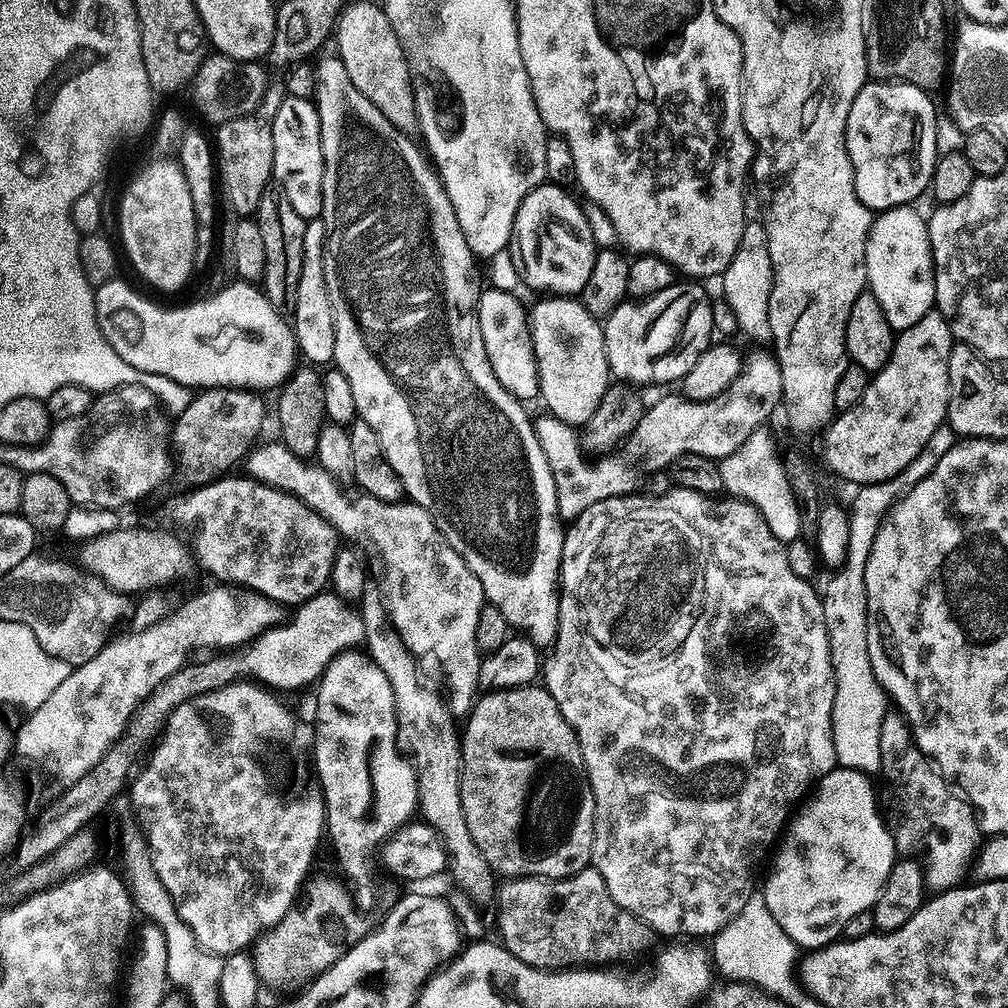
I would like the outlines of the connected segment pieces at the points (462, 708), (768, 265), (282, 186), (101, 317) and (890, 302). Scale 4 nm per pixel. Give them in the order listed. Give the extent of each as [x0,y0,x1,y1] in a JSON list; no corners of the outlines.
[[246,442,486,713],[722,223,772,336],[272,94,322,222],[95,279,297,390],[866,207,936,333]]

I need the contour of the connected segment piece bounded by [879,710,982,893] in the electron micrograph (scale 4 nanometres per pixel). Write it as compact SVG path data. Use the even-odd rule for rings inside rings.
M896 710L889 711L882 722L879 775L884 776L888 783L884 792L882 788L882 808L886 813L886 823L892 833L892 841L896 843L897 853L904 858L919 858L922 861L924 883L933 893L957 887L965 879L963 876L969 875L982 845L980 821L967 799L954 790L953 785L940 775L936 765L916 745L908 721Z

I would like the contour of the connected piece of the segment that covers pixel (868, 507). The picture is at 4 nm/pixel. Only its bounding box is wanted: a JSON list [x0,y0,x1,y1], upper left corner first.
[822,424,958,634]

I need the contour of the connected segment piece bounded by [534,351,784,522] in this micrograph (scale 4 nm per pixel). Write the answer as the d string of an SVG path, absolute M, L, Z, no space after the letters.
M771 351L752 352L742 364L738 378L722 394L709 400L690 400L683 394L664 396L656 405L649 407L638 426L625 438L619 448L601 455L591 464L580 446L577 429L563 424L557 416L536 416L536 437L550 462L554 474L556 501L560 519L571 522L590 506L615 496L630 496L651 472L660 472L664 467L675 465L685 454L689 457L704 455L717 462L734 454L756 428L765 427L772 411L781 407L782 370Z

